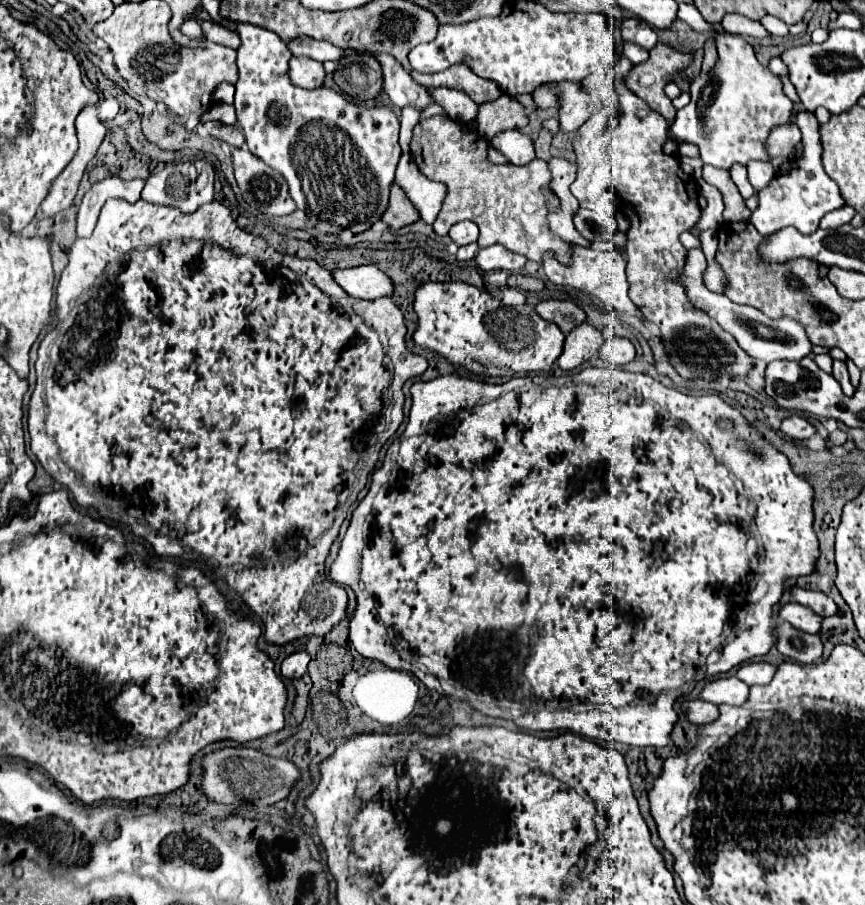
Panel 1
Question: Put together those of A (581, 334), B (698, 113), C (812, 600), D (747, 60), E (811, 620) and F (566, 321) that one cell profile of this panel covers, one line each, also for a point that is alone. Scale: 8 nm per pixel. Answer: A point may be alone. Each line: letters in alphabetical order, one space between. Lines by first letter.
A
B D
C
E
F

